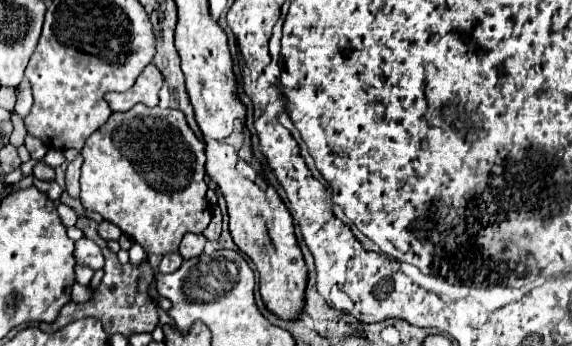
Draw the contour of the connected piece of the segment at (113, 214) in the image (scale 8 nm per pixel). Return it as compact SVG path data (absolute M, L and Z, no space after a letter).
M144 104L132 106L126 112L114 112L108 122L98 128L82 148L82 192L80 202L88 212L98 212L104 220L118 224L120 230L138 242L148 254L178 252L184 234L202 234L210 224L212 212L206 200L206 154L204 142L200 142L190 130L184 114L172 108L148 108Z

